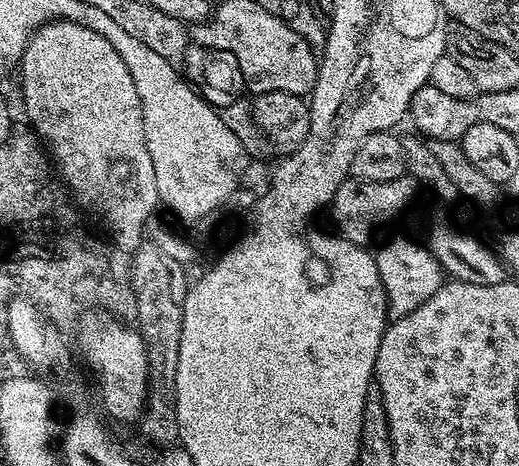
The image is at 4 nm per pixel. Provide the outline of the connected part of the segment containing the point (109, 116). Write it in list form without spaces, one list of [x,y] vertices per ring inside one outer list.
[[[57,21],[44,24],[43,28],[36,31],[35,36],[24,44],[21,58],[22,65],[23,105],[27,108],[28,119],[31,120],[29,122],[30,128],[38,133],[45,142],[58,172],[59,169],[63,172],[63,177],[67,180],[68,187],[75,192],[76,199],[84,205],[82,208],[84,210],[92,209],[107,224],[107,229],[111,232],[109,237],[115,248],[123,250],[128,255],[134,253],[137,246],[143,244],[147,223],[156,216],[155,208],[160,208],[161,202],[159,192],[157,191],[157,179],[159,177],[155,173],[153,159],[149,155],[149,147],[145,143],[143,108],[141,107],[141,99],[137,95],[137,83],[133,83],[133,75],[129,75],[128,58],[124,54],[118,53],[113,47],[113,43],[109,43],[109,39],[97,35],[97,31],[93,31],[84,25],[79,25],[76,21]]]

